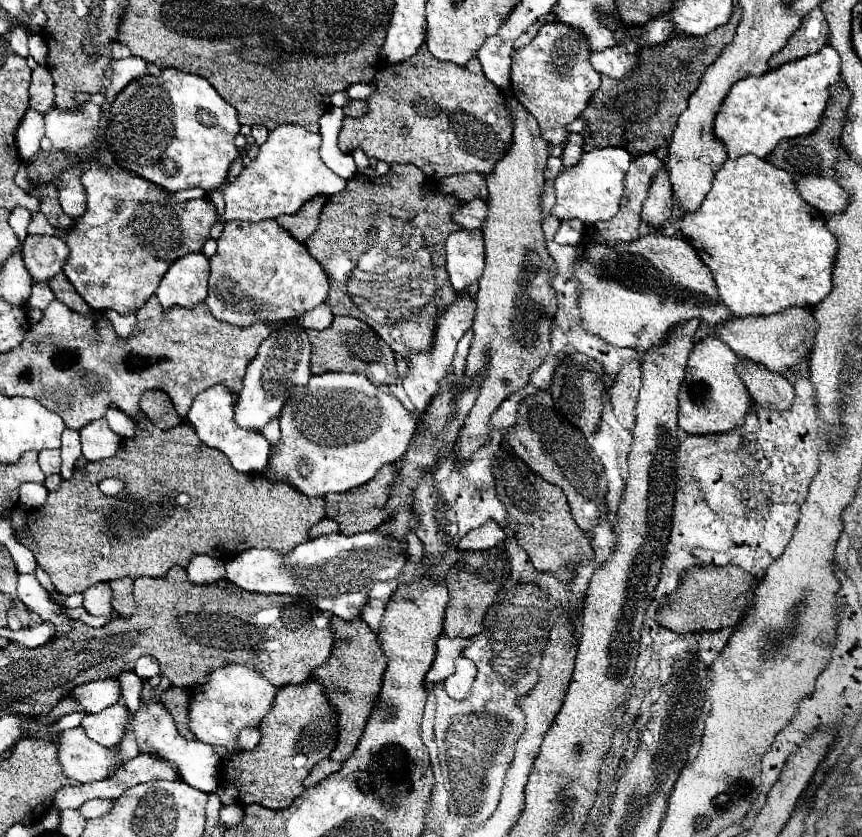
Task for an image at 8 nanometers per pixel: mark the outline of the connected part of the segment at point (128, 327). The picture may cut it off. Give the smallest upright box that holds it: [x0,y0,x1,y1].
[100,309,138,339]

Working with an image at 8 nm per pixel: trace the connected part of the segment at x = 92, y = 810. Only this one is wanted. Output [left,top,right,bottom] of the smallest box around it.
[80,799,114,819]

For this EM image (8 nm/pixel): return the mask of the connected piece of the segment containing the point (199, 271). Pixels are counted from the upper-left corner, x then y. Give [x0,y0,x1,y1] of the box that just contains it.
[154,253,208,309]

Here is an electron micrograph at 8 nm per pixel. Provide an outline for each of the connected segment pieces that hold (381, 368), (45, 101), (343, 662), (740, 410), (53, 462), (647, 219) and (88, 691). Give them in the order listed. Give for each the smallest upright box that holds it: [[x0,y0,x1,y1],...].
[[308,317,398,385],[30,67,54,113],[312,617,388,761],[678,337,752,435],[38,451,60,475],[642,169,672,229],[70,681,120,713]]

